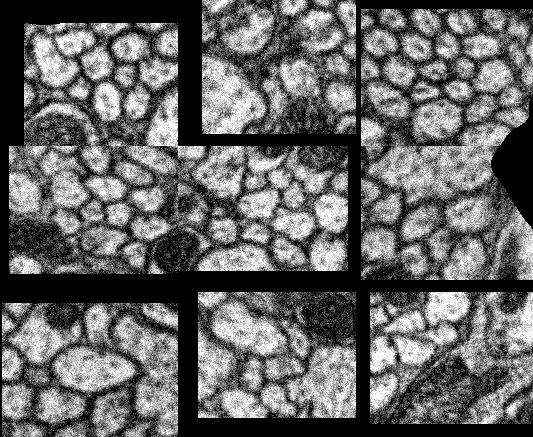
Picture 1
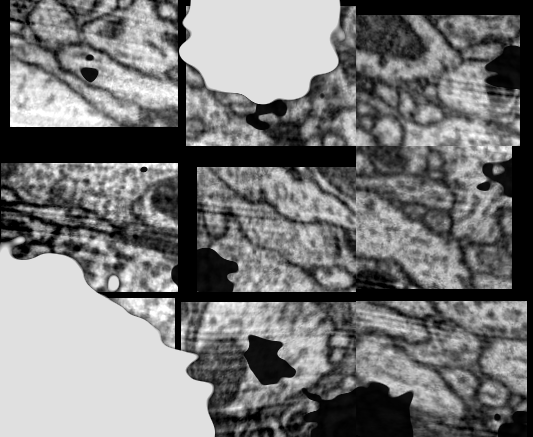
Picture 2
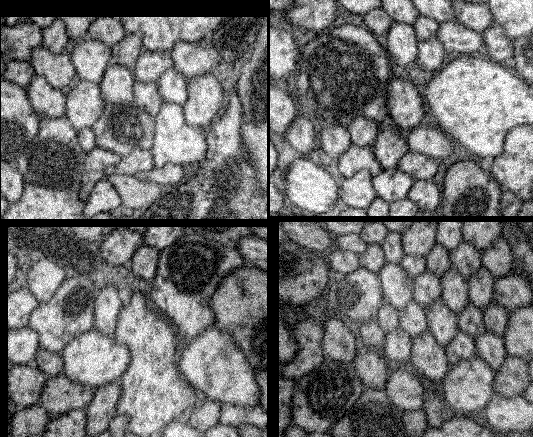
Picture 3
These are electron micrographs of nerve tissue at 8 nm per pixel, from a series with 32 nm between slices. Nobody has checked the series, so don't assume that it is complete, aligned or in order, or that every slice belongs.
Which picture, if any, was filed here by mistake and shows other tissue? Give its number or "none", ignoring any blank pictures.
2

